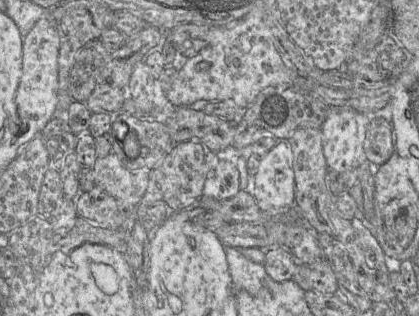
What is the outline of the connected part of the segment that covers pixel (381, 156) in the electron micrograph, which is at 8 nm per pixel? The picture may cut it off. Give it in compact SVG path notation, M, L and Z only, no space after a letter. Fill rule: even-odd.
M371 117L363 142L362 157L373 167L384 164L393 154L393 130L382 117Z

